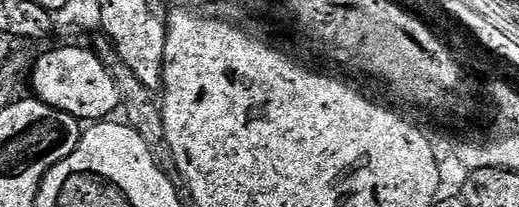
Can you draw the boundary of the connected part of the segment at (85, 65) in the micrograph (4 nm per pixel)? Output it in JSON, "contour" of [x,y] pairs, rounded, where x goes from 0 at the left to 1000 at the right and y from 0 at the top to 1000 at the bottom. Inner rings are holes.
{"contour":[[[100,232],[67,275],[58,444],[89,512],[110,522],[156,589],[193,589],[233,517],[231,440],[191,266],[170,232]]]}

